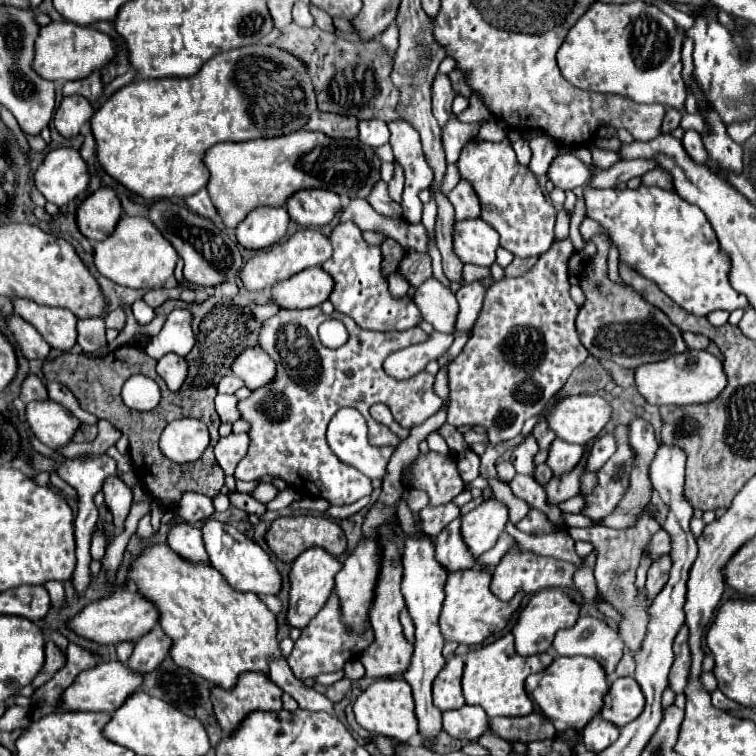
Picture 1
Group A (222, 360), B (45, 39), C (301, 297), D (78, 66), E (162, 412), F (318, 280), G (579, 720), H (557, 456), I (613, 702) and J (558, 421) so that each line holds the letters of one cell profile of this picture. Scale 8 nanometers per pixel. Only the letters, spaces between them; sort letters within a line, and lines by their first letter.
A E
B D
C F
G
H
I
J

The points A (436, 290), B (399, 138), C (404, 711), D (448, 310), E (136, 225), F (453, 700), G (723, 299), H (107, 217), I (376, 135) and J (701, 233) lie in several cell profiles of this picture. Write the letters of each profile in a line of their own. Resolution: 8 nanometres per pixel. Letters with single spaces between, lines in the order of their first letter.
A D
B
C
E
F
G J
H
I

